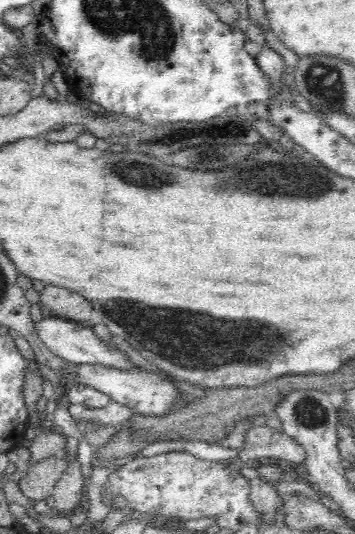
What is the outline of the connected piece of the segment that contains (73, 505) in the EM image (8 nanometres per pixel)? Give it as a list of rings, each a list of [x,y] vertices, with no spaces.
[[[68,437],[65,440],[68,441],[64,442],[64,448],[59,453],[65,462],[65,468],[51,493],[55,498],[53,509],[60,514],[67,510],[74,511],[79,506],[84,478],[80,471],[75,442]]]

